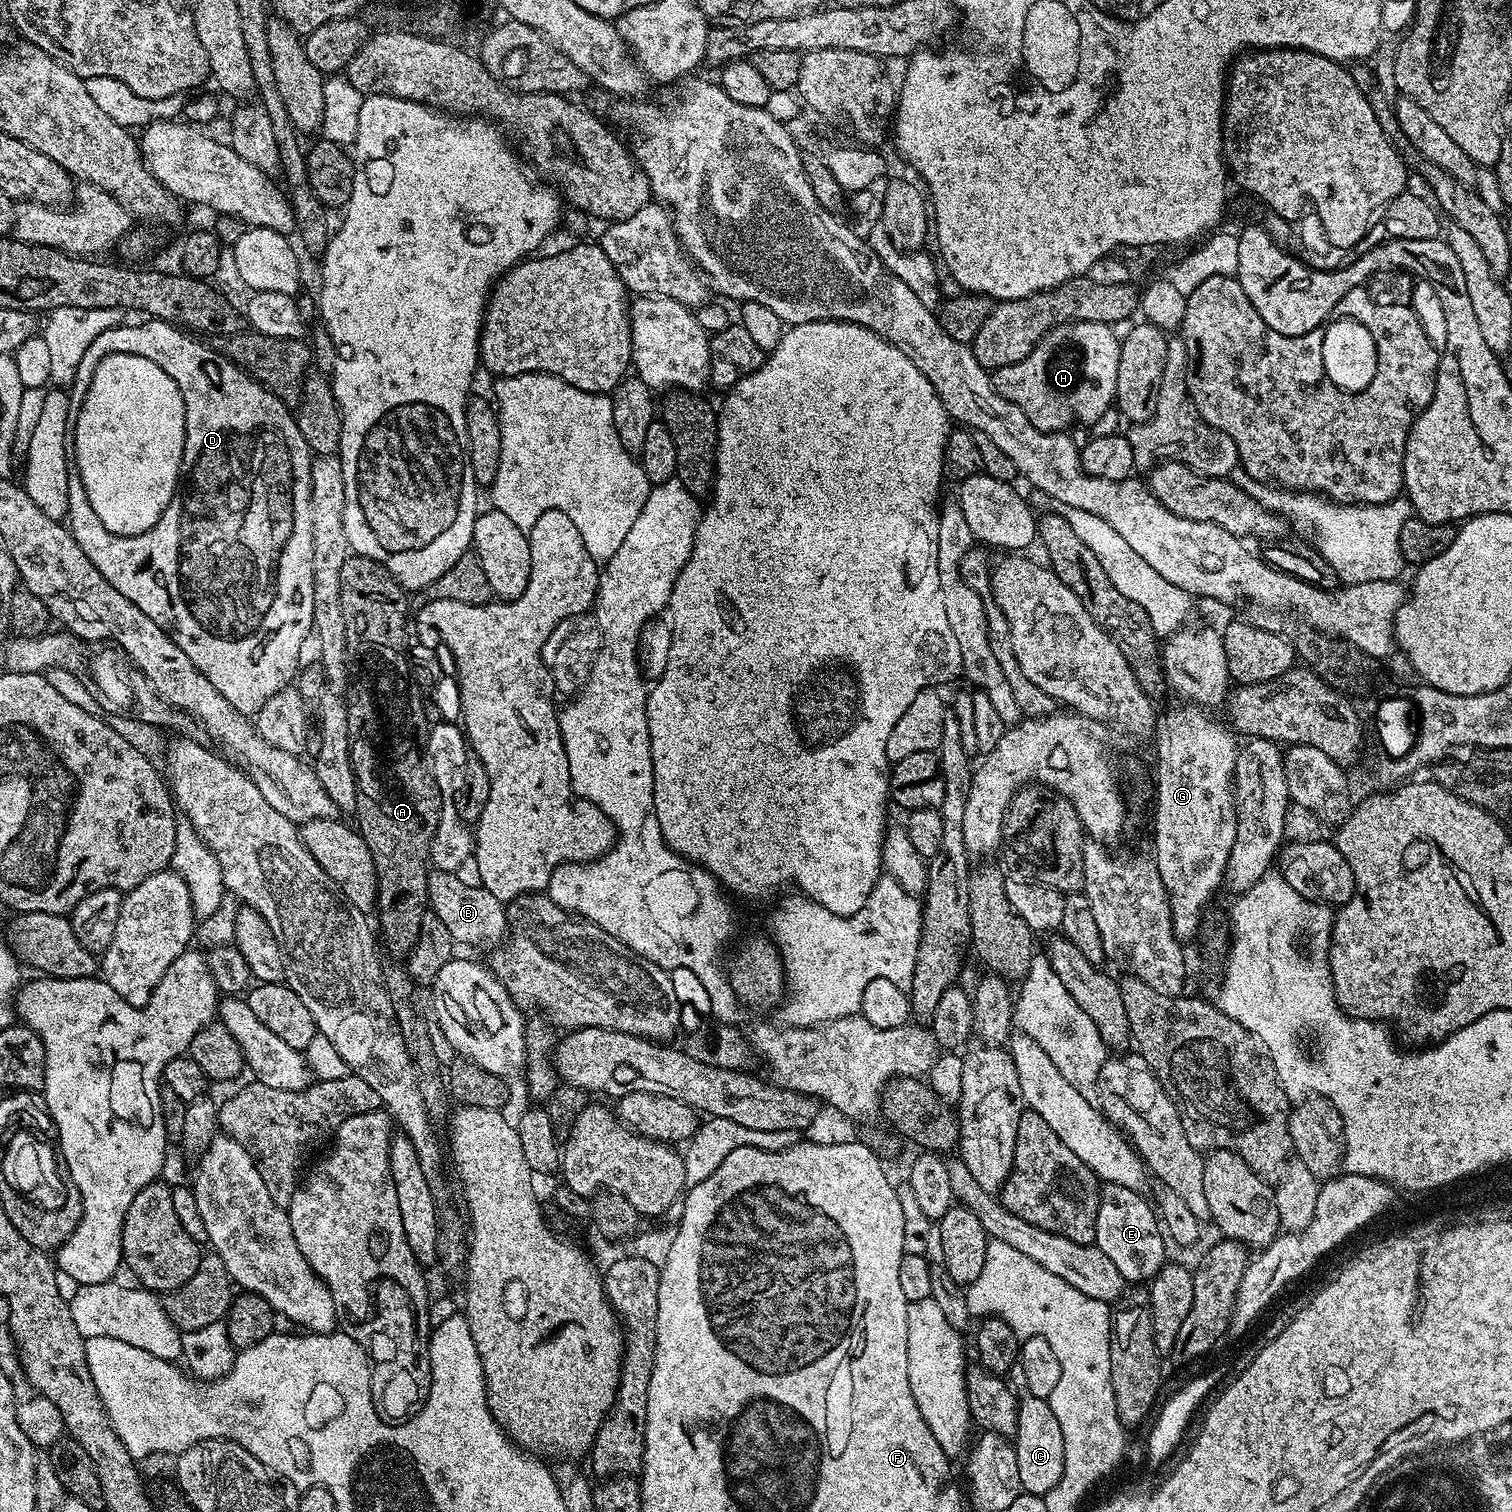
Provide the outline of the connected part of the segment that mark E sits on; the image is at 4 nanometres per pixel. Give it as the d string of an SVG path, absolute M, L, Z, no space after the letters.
M1105 1183L1100 1190L1100 1205L1096 1219L1094 1244L1110 1257L1126 1282L1151 1281L1166 1263L1164 1257L1165 1233L1158 1219L1157 1209L1143 1200L1141 1193L1126 1186Z

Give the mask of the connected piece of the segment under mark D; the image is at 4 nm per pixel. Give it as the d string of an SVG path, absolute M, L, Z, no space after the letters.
M166 320L143 321L145 324L136 324L133 328L119 326L102 331L90 346L86 346L86 354L82 354L82 362L78 362L78 370L74 374L74 382L67 389L69 406L72 410L79 409L91 384L92 375L100 360L112 354L141 355L156 363L173 379L181 392L182 402L185 406L185 442L184 453L181 458L180 477L178 485L178 499L174 504L176 516L171 511L166 511L158 518L158 522L149 532L137 536L122 537L106 530L94 514L90 500L80 481L79 470L75 467L68 469L68 497L69 512L66 516L66 527L73 536L74 542L94 562L98 574L118 590L124 598L134 602L142 613L152 618L154 622L175 642L182 652L190 658L190 662L204 675L218 690L222 697L226 698L234 710L243 714L255 714L271 696L276 696L284 688L289 687L297 679L298 669L301 667L300 651L304 643L310 640L313 631L312 615L314 614L314 546L310 534L310 514L308 513L308 482L311 468L311 457L306 442L301 438L293 413L281 404L280 399L270 394L257 380L247 376L236 364L231 364L219 351L207 348L203 339L189 334L183 327L170 324Z

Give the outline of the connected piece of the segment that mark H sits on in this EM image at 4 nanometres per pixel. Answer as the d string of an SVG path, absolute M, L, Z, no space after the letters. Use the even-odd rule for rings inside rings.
M1074 320L1066 324L1060 324L1048 332L1022 362L1014 362L1005 368L995 369L991 373L992 385L996 392L1002 394L1038 430L1043 432L1064 432L1077 420L1080 424L1096 424L1108 408L1113 407L1116 399L1116 383L1118 382L1118 362L1120 361L1121 337L1115 336L1113 329L1106 324L1090 322L1089 320Z

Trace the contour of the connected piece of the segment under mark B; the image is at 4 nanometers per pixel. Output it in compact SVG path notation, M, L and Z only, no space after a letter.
M432 870L428 873L428 906L450 930L457 945L473 944L476 948L492 948L505 943L508 935L508 912L505 905L485 888L466 886L455 872Z

